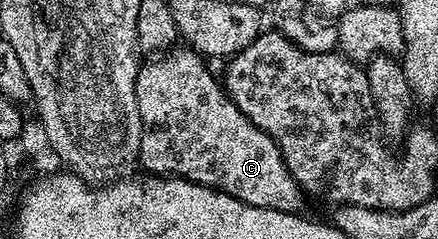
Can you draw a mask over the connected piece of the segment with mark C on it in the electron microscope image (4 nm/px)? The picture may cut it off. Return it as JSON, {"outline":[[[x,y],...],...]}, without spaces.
{"outline":[[[171,49],[166,53],[160,54],[158,57],[151,57],[151,59],[142,64],[137,73],[137,81],[135,82],[135,92],[137,93],[137,109],[141,113],[141,145],[139,146],[139,158],[137,160],[138,166],[143,166],[144,172],[153,175],[162,175],[164,177],[178,177],[180,179],[187,179],[191,183],[200,183],[206,187],[212,187],[218,191],[229,193],[233,197],[237,197],[241,201],[245,201],[254,207],[268,207],[269,209],[277,209],[278,211],[290,211],[292,213],[302,212],[304,209],[303,202],[305,196],[303,191],[299,188],[299,182],[292,177],[289,169],[283,160],[279,146],[272,141],[270,135],[267,135],[261,129],[257,129],[257,125],[253,125],[249,121],[249,117],[245,117],[245,113],[241,113],[241,109],[237,109],[234,101],[227,96],[224,84],[219,83],[211,76],[211,71],[206,67],[204,56],[190,50]]]}

